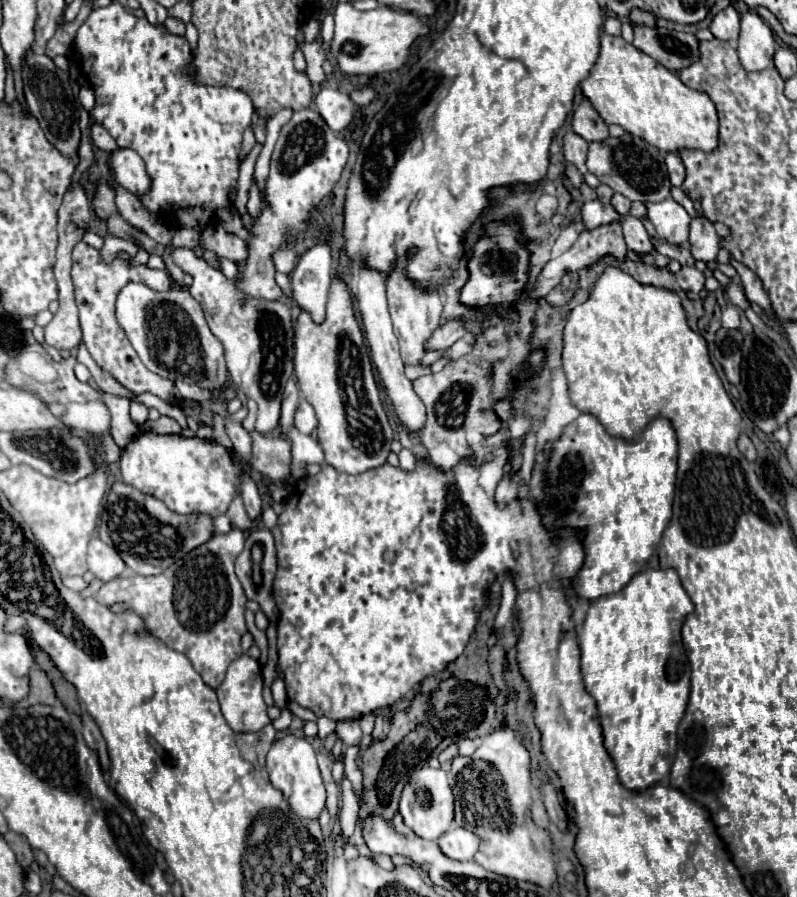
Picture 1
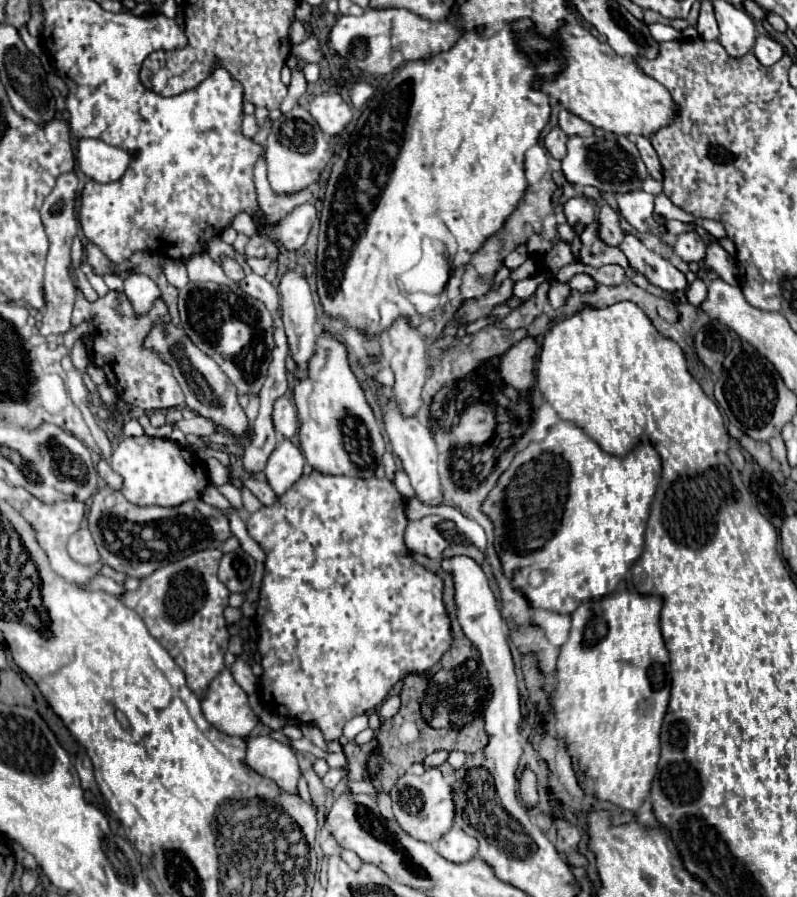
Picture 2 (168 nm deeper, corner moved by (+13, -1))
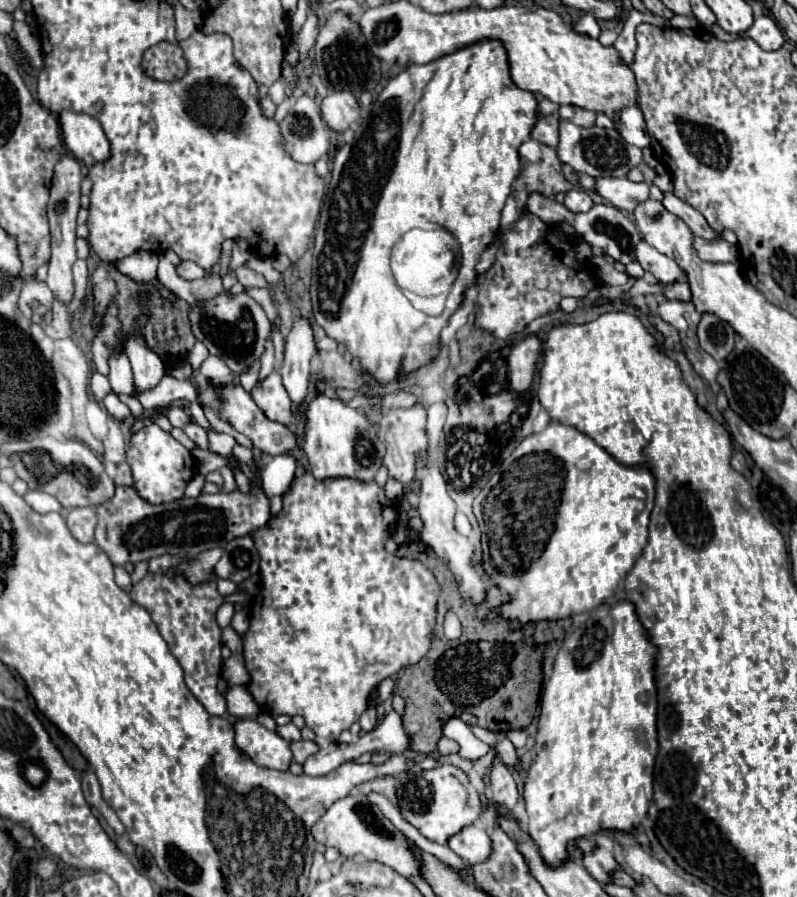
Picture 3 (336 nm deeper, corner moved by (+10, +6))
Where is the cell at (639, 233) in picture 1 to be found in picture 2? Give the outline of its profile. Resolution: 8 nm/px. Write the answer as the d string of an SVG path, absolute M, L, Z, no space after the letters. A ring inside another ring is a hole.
M625 233L619 249L629 259L629 265L637 269L641 275L645 275L655 287L661 287L665 291L685 291L687 279L685 275L675 269L667 259L661 255L649 251L637 237L631 233Z

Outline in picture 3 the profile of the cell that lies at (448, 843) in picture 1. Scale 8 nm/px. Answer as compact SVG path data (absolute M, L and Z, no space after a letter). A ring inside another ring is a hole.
M470 824L470 826L462 828L454 838L450 838L448 844L468 864L486 862L492 854L490 834L476 824Z

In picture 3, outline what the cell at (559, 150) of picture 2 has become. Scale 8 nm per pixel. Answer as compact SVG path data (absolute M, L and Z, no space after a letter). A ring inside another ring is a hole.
M538 116L532 126L532 140L556 148L558 144L558 118L556 116Z

